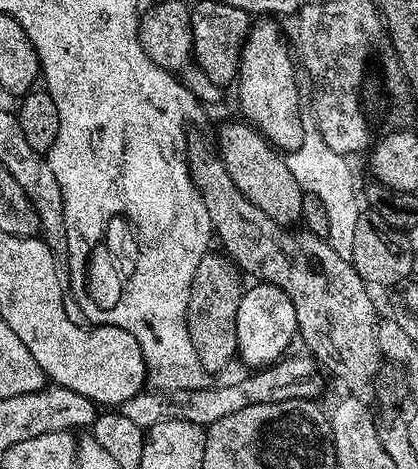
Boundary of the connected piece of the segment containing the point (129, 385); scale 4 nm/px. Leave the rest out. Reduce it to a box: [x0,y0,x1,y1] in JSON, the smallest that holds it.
[45,324,147,406]

